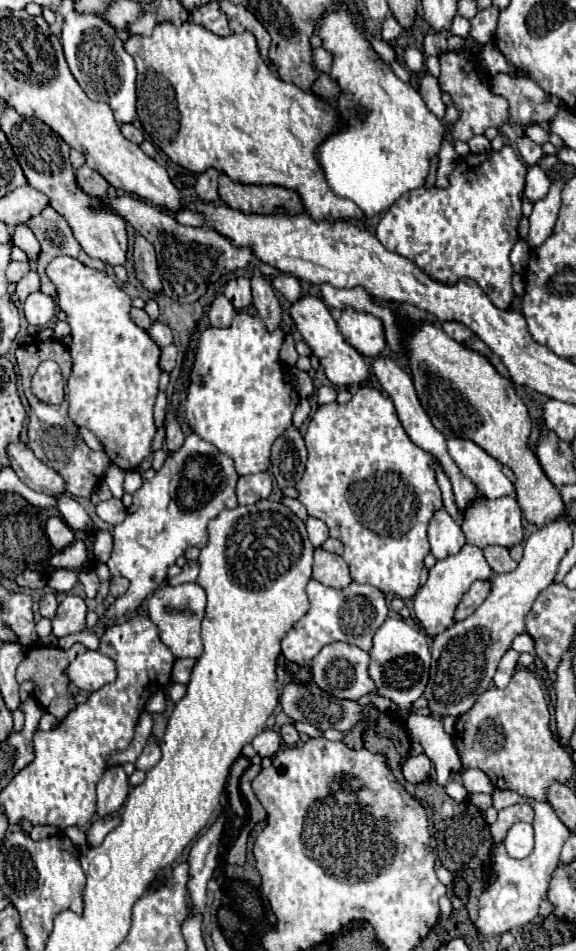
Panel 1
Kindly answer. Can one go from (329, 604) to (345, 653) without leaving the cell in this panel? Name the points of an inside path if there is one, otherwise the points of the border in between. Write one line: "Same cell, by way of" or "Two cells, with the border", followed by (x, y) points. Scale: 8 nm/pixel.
Two cells, with the border (309, 667), (312, 659), (322, 650), (322, 647), (328, 646), (330, 643), (350, 643), (350, 645), (357, 645), (360, 649), (369, 652)

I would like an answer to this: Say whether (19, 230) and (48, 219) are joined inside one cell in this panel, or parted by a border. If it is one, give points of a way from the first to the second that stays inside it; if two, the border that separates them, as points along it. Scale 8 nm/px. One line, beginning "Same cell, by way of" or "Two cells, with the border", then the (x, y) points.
Two cells, with the border (27, 224), (40, 242), (41, 251), (37, 260)

